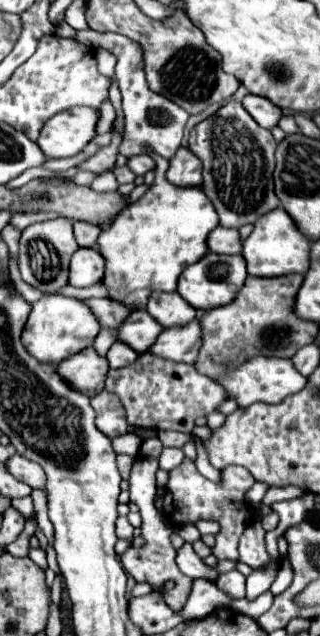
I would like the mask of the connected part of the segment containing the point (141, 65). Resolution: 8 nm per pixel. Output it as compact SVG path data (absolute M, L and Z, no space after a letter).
M91 28L79 30L75 34L75 40L81 40L83 44L89 44L93 50L95 48L107 48L117 58L115 78L117 78L119 90L123 94L123 112L125 112L125 136L123 136L123 142L119 146L119 154L123 154L127 158L135 156L135 154L141 154L141 144L147 144L147 146L153 146L155 152L159 152L163 158L171 160L181 146L183 128L189 120L189 114L181 106L177 106L175 102L171 102L165 96L159 96L157 92L153 92L147 86L143 48L137 42L129 40L127 36L99 34L99 32L93 32Z

